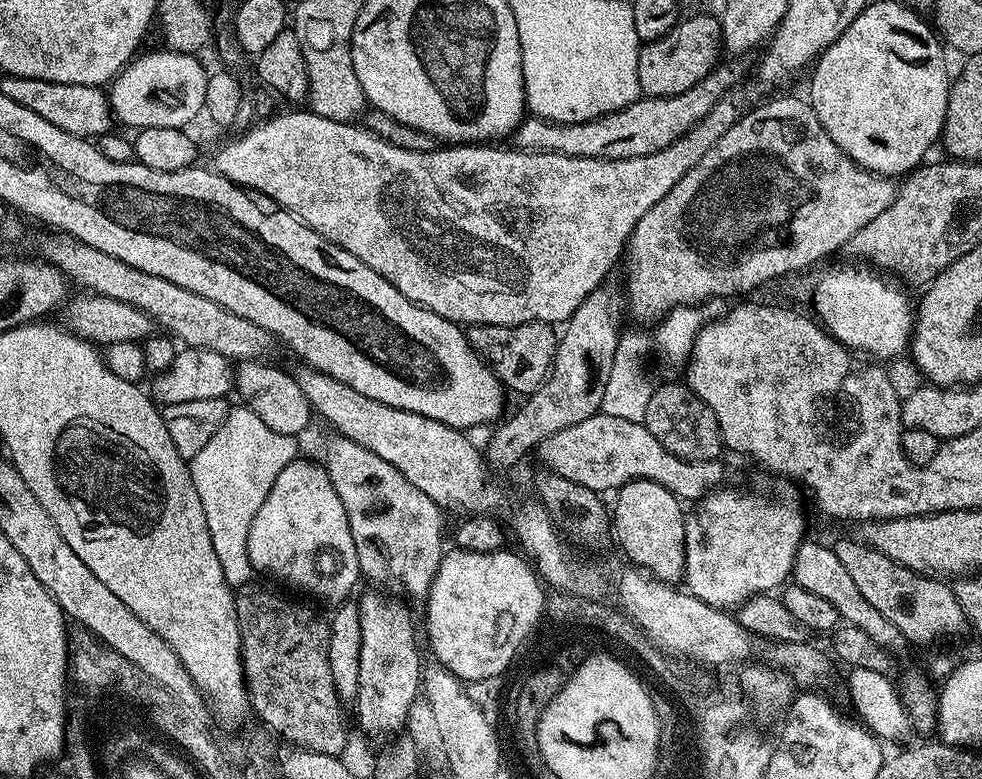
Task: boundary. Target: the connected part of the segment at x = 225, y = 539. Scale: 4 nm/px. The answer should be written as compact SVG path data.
M239 407L229 411L214 438L210 438L190 462L194 490L198 490L198 498L202 501L206 526L210 526L214 554L218 554L222 574L226 574L226 582L233 590L249 583L254 576L248 553L248 535L254 514L262 510L262 502L266 502L274 478L278 478L278 474L282 474L282 470L286 470L286 466L298 456L297 437L270 430L270 426L266 426L251 408Z

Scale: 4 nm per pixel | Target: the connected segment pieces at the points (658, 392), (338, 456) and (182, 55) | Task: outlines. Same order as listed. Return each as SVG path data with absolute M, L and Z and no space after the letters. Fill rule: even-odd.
M687 383L656 384L652 389L652 397L646 408L645 426L670 450L670 454L678 454L683 460L714 460L724 448L724 439L718 426L718 418L714 418L714 410L694 394Z
M339 434L333 435L332 445L324 452L322 463L330 482L334 482L334 491L338 493L338 498L342 498L342 510L346 510L346 518L350 522L350 538L354 538L354 550L358 554L358 566L360 567L361 577L365 581L373 580L373 585L384 586L386 584L390 588L401 588L405 592L403 595L427 597L430 586L436 577L436 571L440 569L440 564L444 561L446 555L446 547L444 548L444 518L442 510L430 498L426 498L426 494L422 494L422 490L418 490L418 486L414 486L414 482L406 482L406 478L402 478L402 474L398 474L398 470L394 470L394 466L390 466L390 462L385 462L383 458L378 458L378 454L370 454L370 450L366 450L366 446L358 446L358 442L350 442L345 436Z
M148 52L137 55L115 80L111 81L108 103L112 106L113 117L131 130L150 126L189 127L196 115L205 111L209 69L199 64L195 55L186 52Z

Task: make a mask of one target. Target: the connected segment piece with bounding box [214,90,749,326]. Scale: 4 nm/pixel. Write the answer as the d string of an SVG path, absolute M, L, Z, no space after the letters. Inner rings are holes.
M733 90L727 96L723 96L718 102L718 106L714 106L714 110L710 110L710 114L706 114L706 118L698 121L685 136L678 138L670 146L666 146L662 150L658 150L654 154L646 154L642 158L622 158L621 160L599 160L598 158L574 158L573 156L563 156L562 154L554 154L553 152L525 152L517 150L515 147L496 148L500 146L489 146L487 143L479 144L458 144L455 146L440 146L435 152L415 152L414 150L402 150L402 146L390 146L390 142L382 142L382 138L378 138L372 132L368 131L363 126L357 126L355 123L344 123L342 121L332 121L328 117L320 117L318 114L303 110L303 112L284 112L273 115L265 124L260 122L253 123L252 127L247 129L237 140L232 140L229 144L224 144L216 152L216 164L214 163L215 171L226 177L228 180L234 181L236 184L243 184L246 188L252 188L256 192L266 194L274 202L278 202L288 212L295 214L304 224L309 224L316 233L324 236L330 243L336 244L342 250L346 250L350 254L354 254L362 262L366 262L366 266L370 266L370 270L374 270L378 274L382 274L382 278L386 278L386 282L390 282L399 290L406 298L410 298L415 304L420 304L424 308L428 308L434 314L438 314L442 318L452 320L455 324L461 326L471 326L473 324L493 324L494 326L514 326L515 324L529 324L535 320L540 320L543 324L551 324L560 326L567 322L583 300L591 294L592 291L599 288L608 280L608 271L615 266L616 263L621 263L622 257L626 252L626 245L630 234L634 230L634 226L638 226L638 222L642 218L642 214L646 214L646 210L653 208L658 202L662 202L662 198L666 198L666 194L670 194L670 190L676 185L684 175L694 166L698 166L698 162L702 162L702 158L712 149L718 142L718 138L722 138L722 134L726 134L726 130L730 130L730 126L734 126L734 122L738 122L742 113L749 107L748 100L740 93L740 90Z

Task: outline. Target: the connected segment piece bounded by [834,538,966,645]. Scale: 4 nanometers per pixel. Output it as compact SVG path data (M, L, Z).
M856 538L835 541L834 547L866 602L870 602L878 614L890 618L909 645L932 644L943 636L956 636L966 628L962 606L943 579L910 570Z

